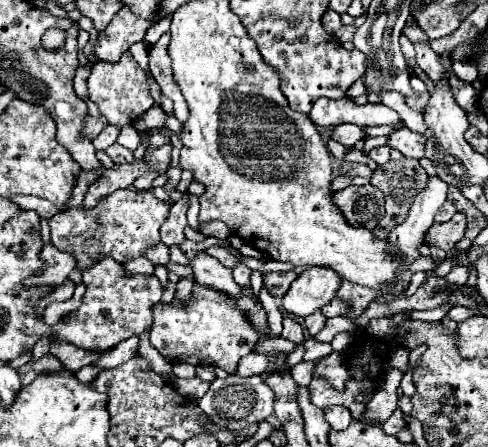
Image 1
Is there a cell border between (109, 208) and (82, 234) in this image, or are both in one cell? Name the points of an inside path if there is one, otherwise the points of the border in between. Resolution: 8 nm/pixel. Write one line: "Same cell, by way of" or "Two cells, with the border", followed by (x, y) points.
Same cell, by way of (91, 219)

